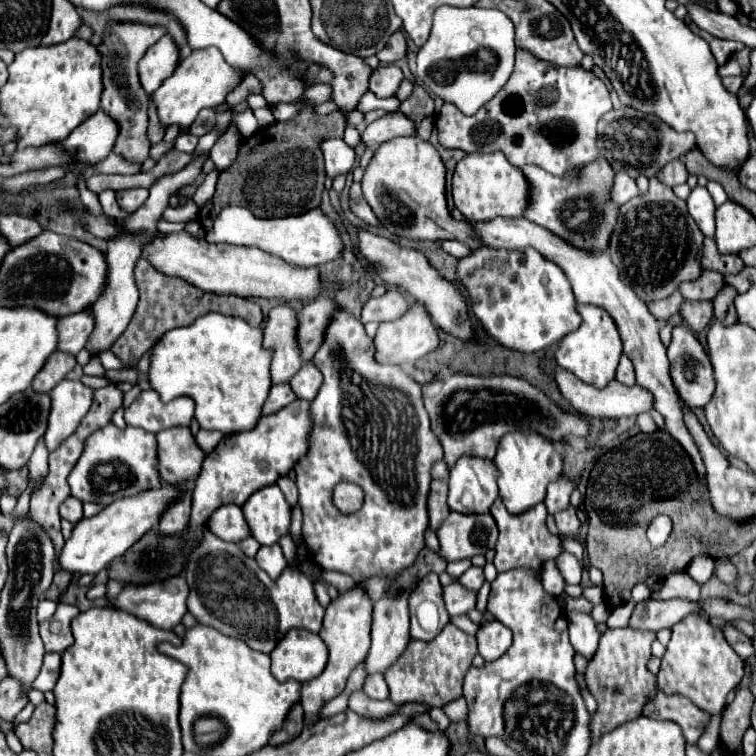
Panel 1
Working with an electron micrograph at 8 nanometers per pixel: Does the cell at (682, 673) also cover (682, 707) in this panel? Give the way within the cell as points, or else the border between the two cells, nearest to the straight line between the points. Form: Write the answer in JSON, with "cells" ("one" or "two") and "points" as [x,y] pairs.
{"cells":"two","points":[[658,689],[667,694],[682,694],[691,702],[694,702],[700,709],[711,715]]}

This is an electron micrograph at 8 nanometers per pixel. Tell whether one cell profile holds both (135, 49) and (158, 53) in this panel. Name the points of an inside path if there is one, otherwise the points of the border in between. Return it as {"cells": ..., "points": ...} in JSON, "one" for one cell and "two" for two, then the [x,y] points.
{"cells":"two","points":[[151,96],[145,92],[141,84],[138,65],[147,53],[147,50],[168,33]]}

